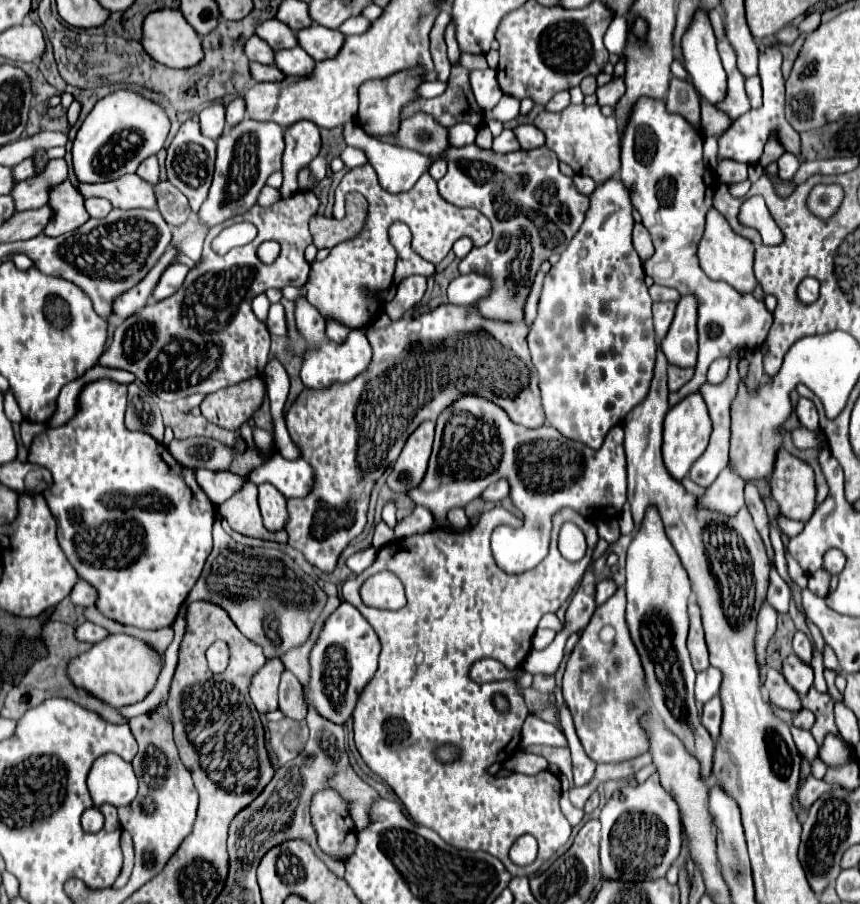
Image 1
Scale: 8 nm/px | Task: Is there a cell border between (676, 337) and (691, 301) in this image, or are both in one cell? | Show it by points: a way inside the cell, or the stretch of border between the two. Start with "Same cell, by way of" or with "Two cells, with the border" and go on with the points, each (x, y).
Same cell, by way of (681, 309)

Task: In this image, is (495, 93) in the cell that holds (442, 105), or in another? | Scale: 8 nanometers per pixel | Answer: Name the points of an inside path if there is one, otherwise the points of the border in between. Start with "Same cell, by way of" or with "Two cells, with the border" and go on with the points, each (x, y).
Two cells, with the border (483, 113), (482, 108), (479, 108), (474, 99), (473, 91), (469, 84), (469, 72), (471, 70), (484, 70), (488, 68)

